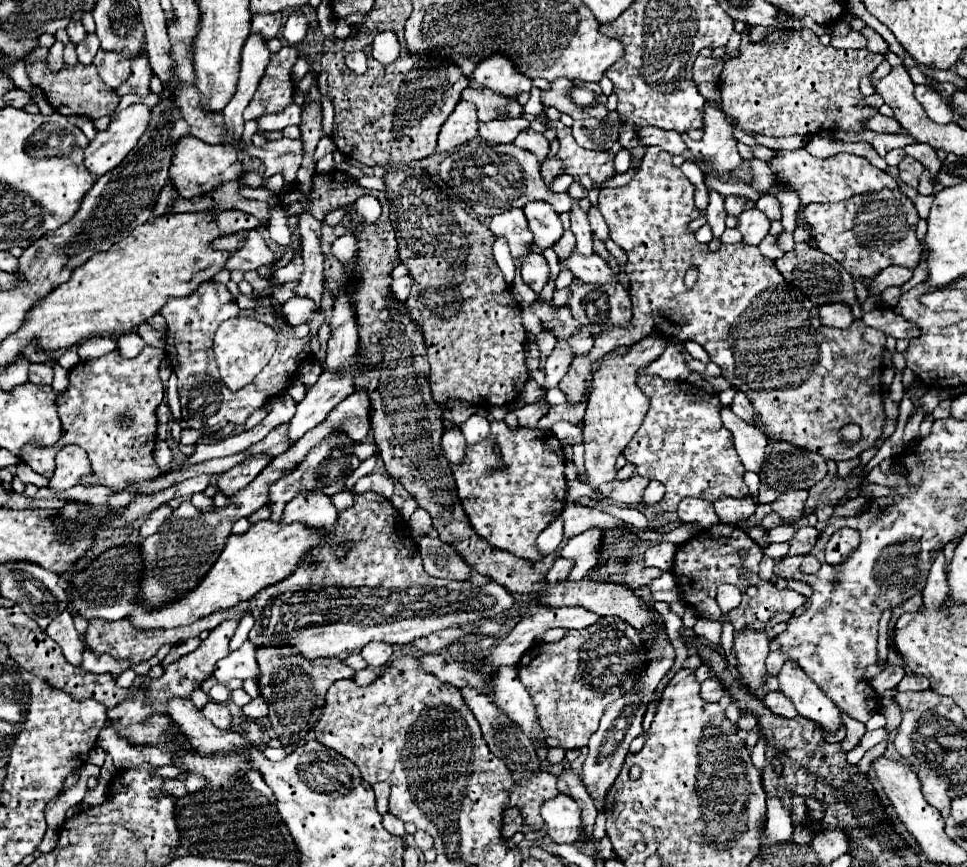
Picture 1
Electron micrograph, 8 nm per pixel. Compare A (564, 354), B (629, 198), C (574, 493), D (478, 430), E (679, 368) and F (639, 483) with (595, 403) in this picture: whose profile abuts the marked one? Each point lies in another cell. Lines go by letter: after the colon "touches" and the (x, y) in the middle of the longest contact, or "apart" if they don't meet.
A: apart
B: touches (639, 340)
C: touches (590, 486)
D: apart
E: touches (651, 361)
F: touches (604, 482)

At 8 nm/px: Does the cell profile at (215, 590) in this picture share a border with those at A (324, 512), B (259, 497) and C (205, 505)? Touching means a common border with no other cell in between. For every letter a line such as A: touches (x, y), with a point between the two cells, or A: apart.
A: touches (305, 526)
B: touches (184, 592)
C: apart

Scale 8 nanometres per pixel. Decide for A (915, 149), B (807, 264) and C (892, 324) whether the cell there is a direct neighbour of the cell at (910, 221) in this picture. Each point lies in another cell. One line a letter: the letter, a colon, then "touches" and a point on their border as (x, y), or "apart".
A: apart
B: touches (836, 260)
C: apart

